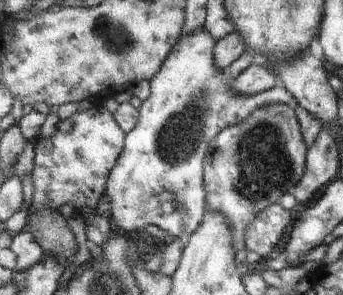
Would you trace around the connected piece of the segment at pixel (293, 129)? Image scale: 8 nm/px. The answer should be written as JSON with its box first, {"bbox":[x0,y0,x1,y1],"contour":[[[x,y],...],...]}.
{"bbox":[204,104,307,249],"contour":[[[270,104],[255,109],[240,123],[220,130],[210,141],[210,160],[204,168],[206,188],[206,210],[218,210],[229,221],[232,230],[232,245],[235,249],[246,248],[244,234],[248,224],[251,225],[255,213],[266,206],[278,202],[286,191],[294,189],[305,170],[307,148],[302,139],[298,118],[294,110],[286,104]]]}

